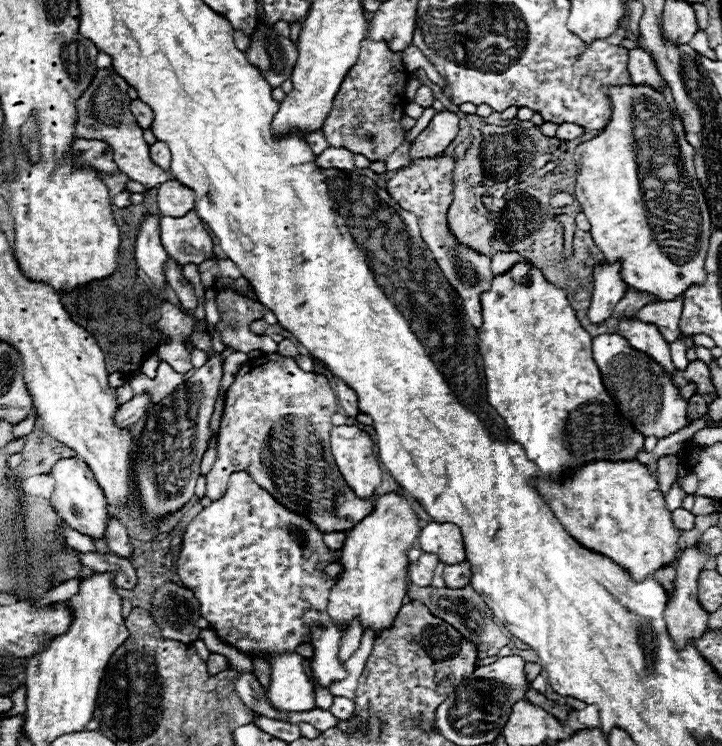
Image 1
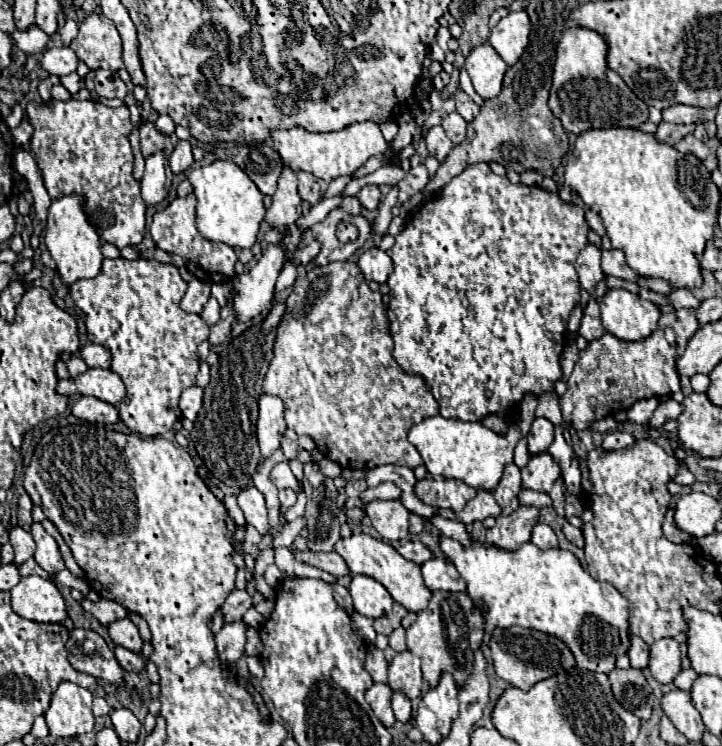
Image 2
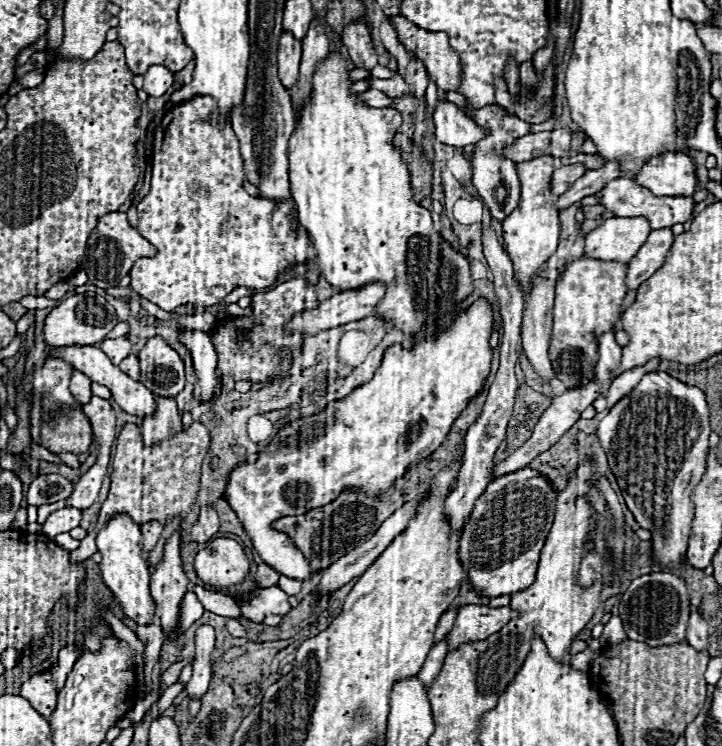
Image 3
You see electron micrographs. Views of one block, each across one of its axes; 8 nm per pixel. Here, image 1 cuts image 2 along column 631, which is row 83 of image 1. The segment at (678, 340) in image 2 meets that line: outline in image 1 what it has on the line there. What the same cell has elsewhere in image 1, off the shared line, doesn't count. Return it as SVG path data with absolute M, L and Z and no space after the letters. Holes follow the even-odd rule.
M364 38L360 42L360 56L348 70L334 98L332 112L324 122L322 132L326 142L334 148L348 148L352 154L362 154L370 162L386 162L406 136L406 130L400 126L406 106L406 82L408 70L402 64L400 52L392 52L384 40L374 42Z

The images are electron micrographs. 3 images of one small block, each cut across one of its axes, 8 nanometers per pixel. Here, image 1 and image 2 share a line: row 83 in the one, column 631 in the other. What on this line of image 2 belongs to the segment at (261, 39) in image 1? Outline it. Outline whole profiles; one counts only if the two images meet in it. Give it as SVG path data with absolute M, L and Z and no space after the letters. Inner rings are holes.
M602 250L602 270L606 276L622 278L632 284L638 284L638 280L642 278L626 264L626 256L620 250Z

